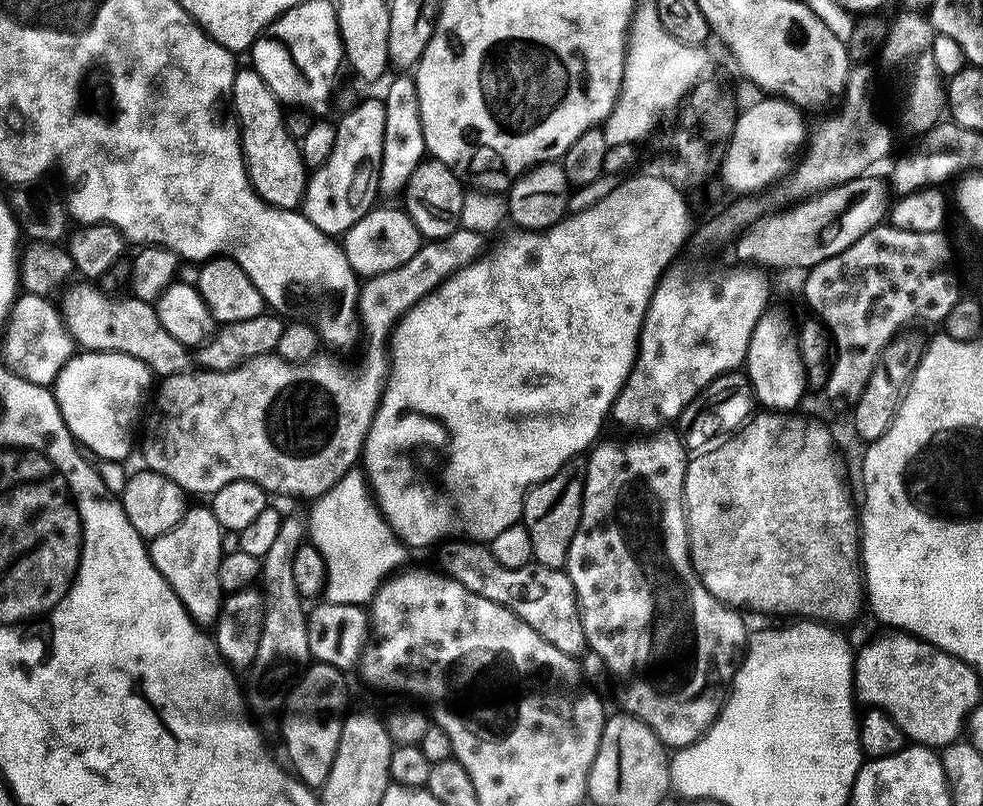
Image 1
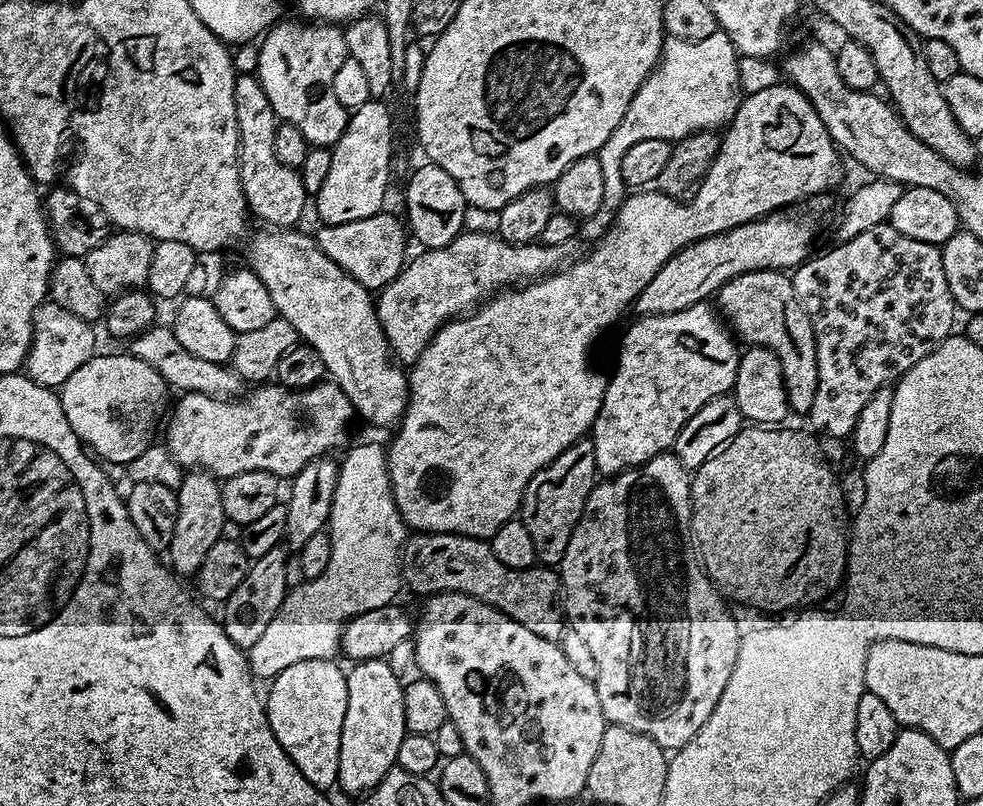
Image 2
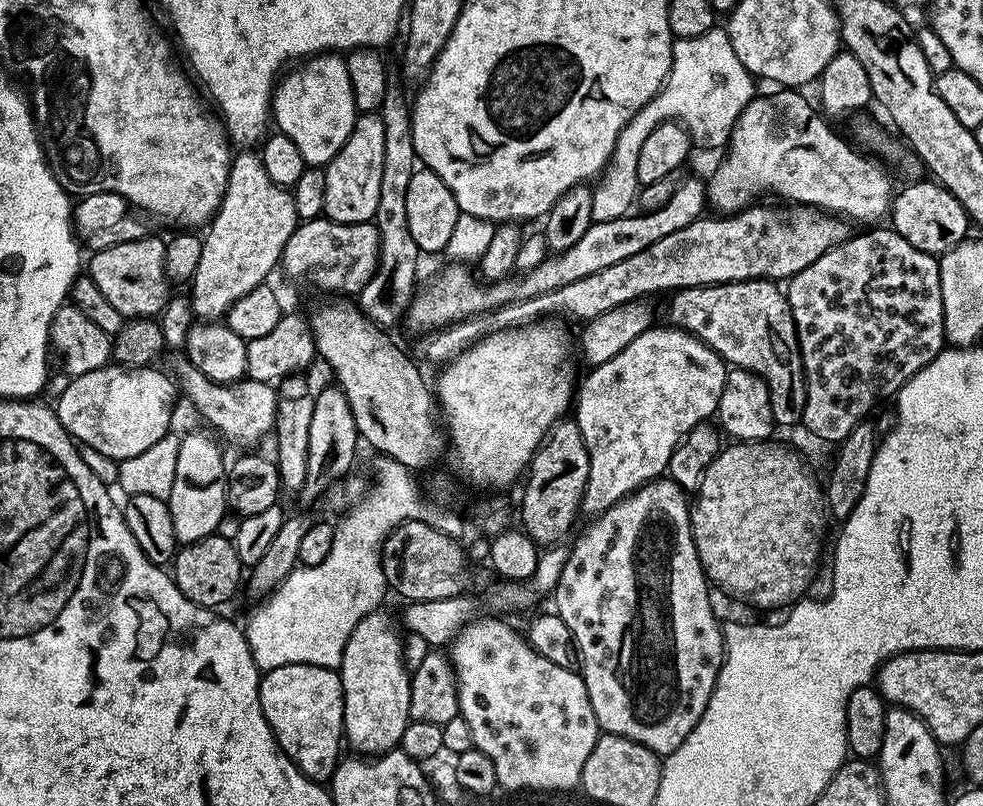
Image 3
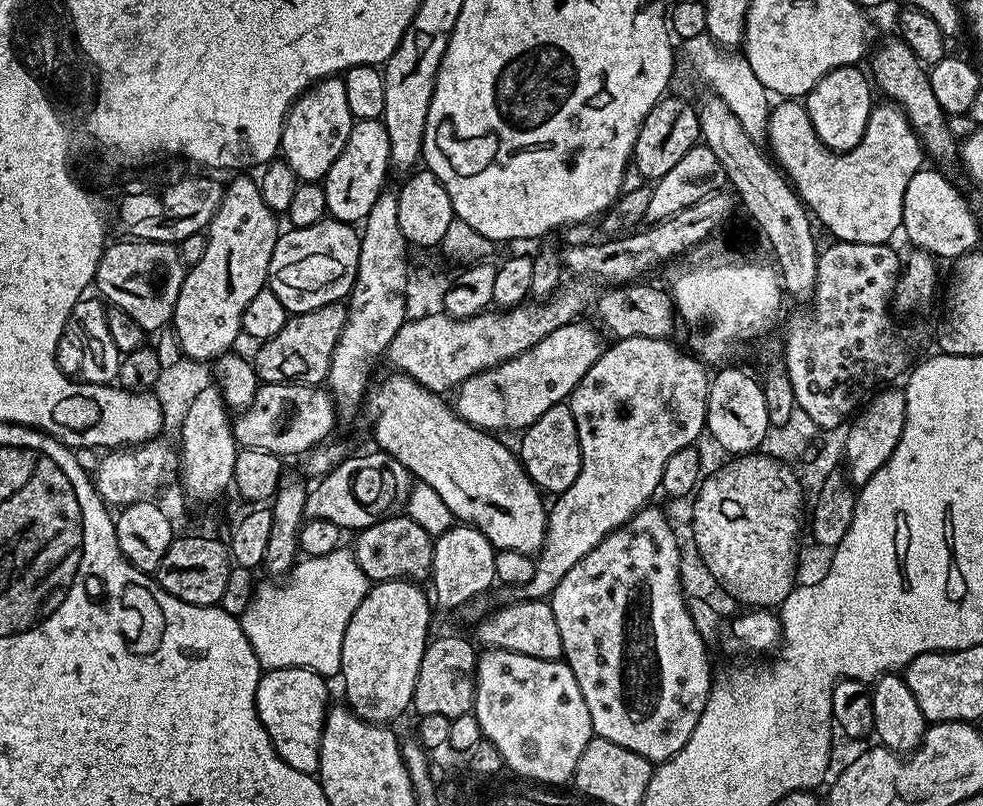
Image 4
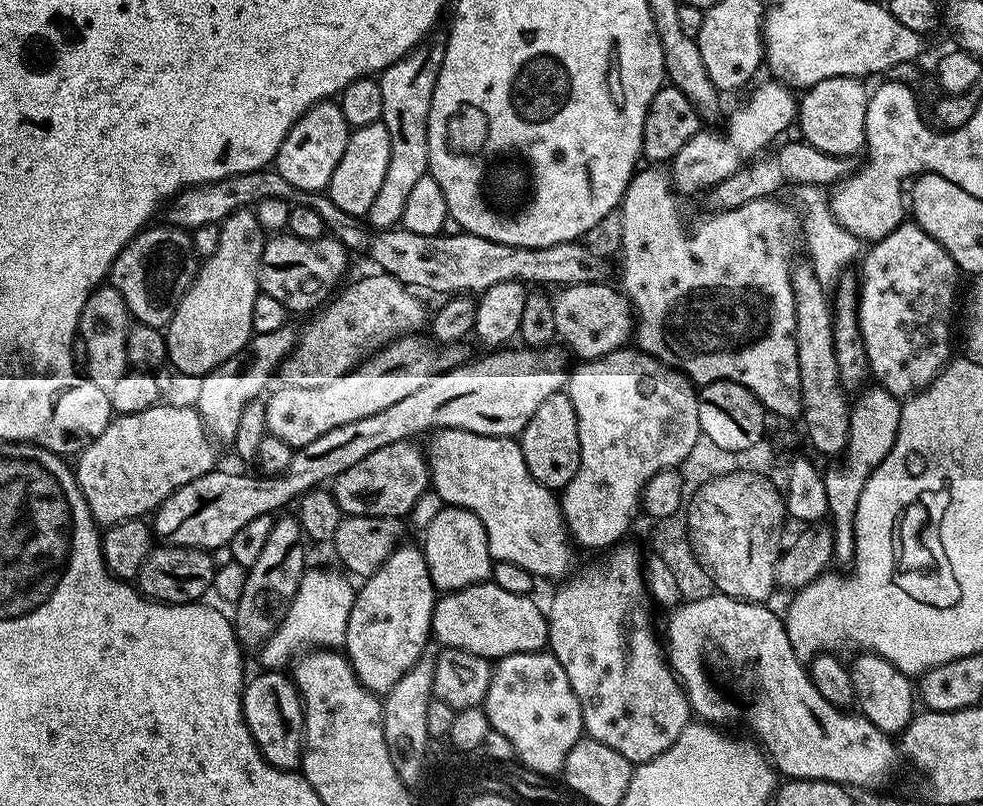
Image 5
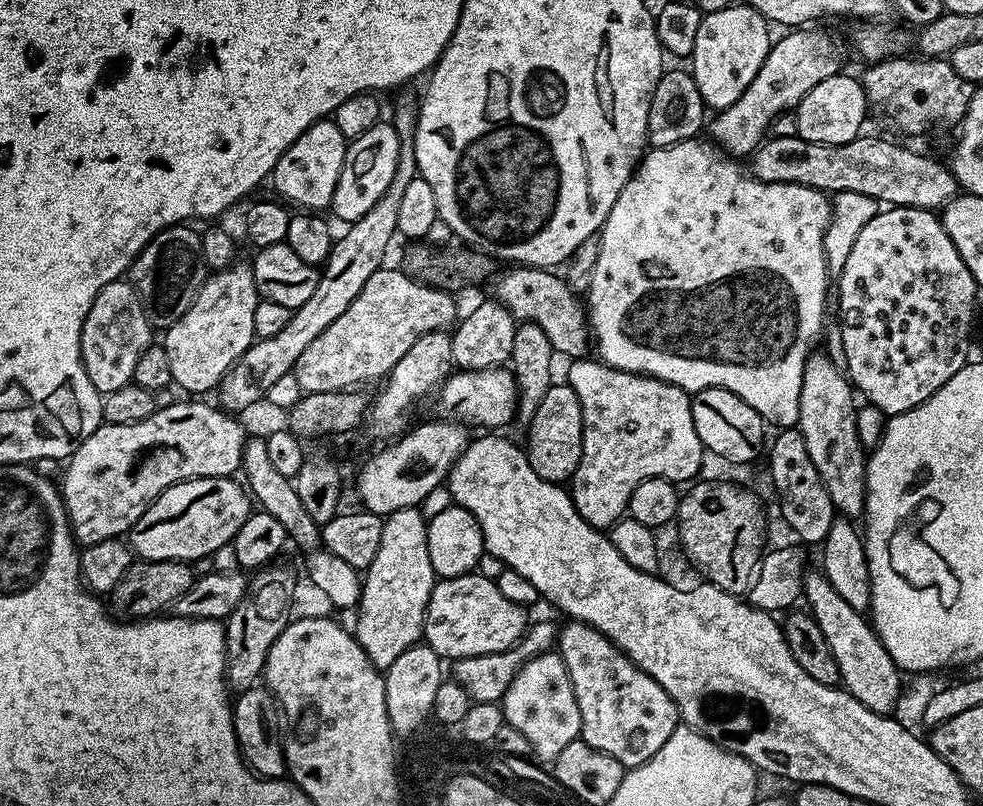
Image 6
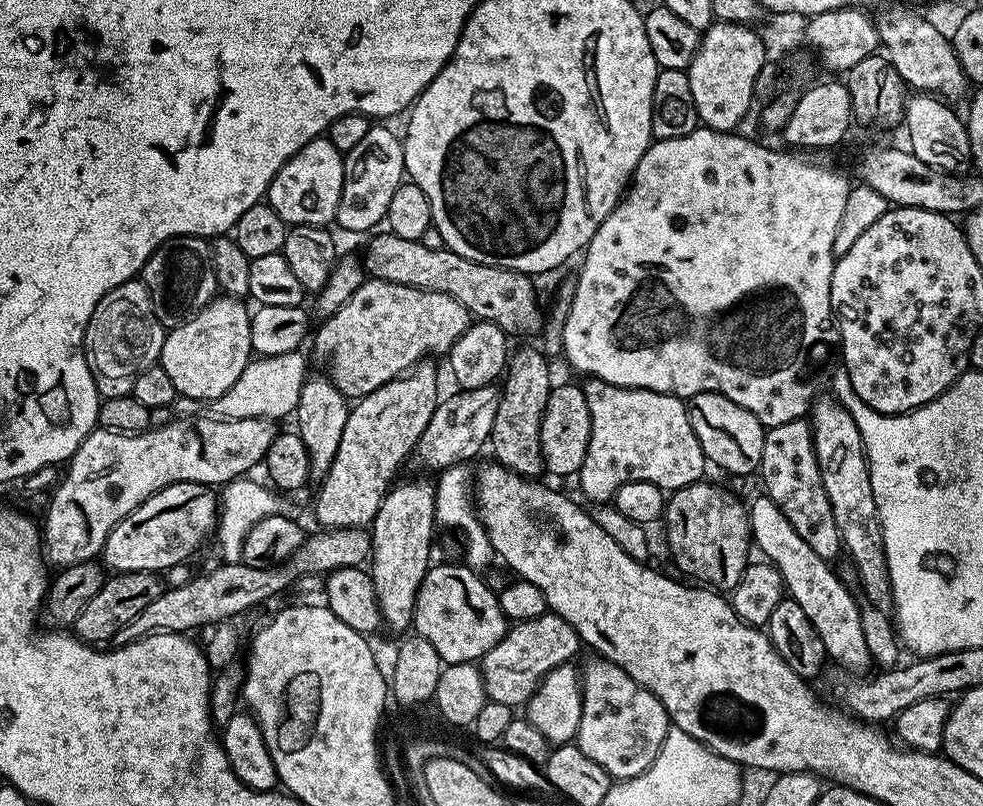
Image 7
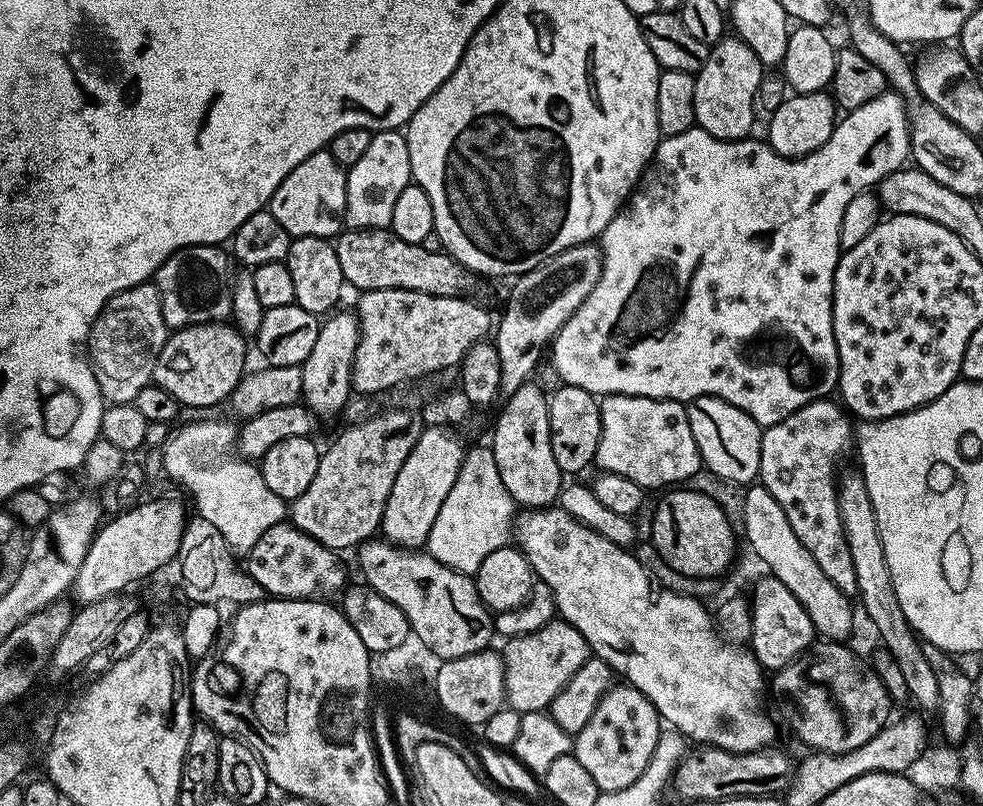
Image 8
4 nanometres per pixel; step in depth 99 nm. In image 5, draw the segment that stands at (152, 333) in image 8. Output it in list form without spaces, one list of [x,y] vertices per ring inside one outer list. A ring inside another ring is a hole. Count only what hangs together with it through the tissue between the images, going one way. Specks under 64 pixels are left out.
[[[101,286],[89,294],[88,300],[80,311],[80,323],[78,325],[78,340],[79,343],[84,343],[84,356],[88,359],[86,375],[89,380],[101,386],[110,386],[114,382],[118,382],[118,378],[122,378],[124,372],[129,371],[130,365],[126,358],[126,338],[129,327],[130,313],[122,294],[118,294],[118,290],[114,290],[110,286]]]

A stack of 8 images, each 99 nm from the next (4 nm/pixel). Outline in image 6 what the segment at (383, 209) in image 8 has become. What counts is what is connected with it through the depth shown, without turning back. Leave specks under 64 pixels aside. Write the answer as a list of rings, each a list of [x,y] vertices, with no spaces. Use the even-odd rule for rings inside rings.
[[[381,122],[370,126],[366,134],[349,143],[342,174],[338,178],[338,186],[330,205],[331,211],[336,211],[338,219],[351,222],[362,218],[362,214],[366,214],[366,210],[370,210],[370,206],[374,206],[374,202],[378,202],[378,198],[386,194],[386,186],[390,186],[398,166],[400,142],[396,127],[390,122]]]

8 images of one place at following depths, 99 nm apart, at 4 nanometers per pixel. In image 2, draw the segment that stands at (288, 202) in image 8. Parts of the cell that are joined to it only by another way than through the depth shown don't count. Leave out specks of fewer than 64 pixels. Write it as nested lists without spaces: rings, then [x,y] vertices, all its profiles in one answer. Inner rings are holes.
[[[283,22],[277,23],[275,27],[271,29],[263,37],[262,43],[259,45],[258,55],[256,58],[256,72],[258,73],[258,79],[262,90],[266,90],[266,98],[270,98],[270,106],[275,110],[277,117],[285,124],[293,124],[294,127],[307,138],[309,145],[312,146],[331,146],[338,142],[338,138],[342,138],[344,133],[344,127],[348,124],[348,118],[350,115],[349,109],[344,109],[342,101],[336,97],[336,75],[340,72],[340,67],[343,66],[344,60],[346,64],[346,57],[348,56],[348,47],[344,41],[343,31],[335,23],[332,22],[300,22],[304,24],[283,24]]]

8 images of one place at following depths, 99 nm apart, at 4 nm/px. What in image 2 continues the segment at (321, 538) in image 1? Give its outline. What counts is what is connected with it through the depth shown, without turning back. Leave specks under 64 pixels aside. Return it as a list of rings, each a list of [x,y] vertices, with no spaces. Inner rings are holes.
[[[354,444],[343,453],[344,461],[340,460],[338,464],[337,486],[326,525],[332,538],[330,566],[326,566],[317,580],[307,581],[303,585],[304,589],[293,587],[273,621],[266,626],[262,638],[247,649],[248,666],[257,681],[271,681],[282,670],[292,668],[294,662],[332,660],[340,646],[340,630],[348,621],[361,616],[366,610],[386,606],[397,599],[396,584],[388,579],[391,578],[392,571],[397,571],[406,539],[406,525],[392,497],[388,458],[385,449],[376,444]]]

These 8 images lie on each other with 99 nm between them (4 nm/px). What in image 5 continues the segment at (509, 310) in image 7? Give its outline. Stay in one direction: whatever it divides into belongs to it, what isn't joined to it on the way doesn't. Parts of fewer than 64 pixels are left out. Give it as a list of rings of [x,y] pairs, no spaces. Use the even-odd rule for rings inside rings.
[[[608,282],[595,284],[566,284],[555,289],[550,299],[554,310],[554,326],[559,343],[564,343],[580,362],[600,360],[606,354],[625,347],[634,336],[634,313],[632,303],[619,287],[611,288]]]

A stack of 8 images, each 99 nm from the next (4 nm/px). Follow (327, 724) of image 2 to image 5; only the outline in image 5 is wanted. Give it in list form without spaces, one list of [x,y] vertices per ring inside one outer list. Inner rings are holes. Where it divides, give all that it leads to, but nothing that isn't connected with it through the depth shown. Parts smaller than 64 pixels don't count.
[[[264,670],[244,686],[244,721],[269,764],[285,770],[300,768],[304,751],[304,702],[296,681],[280,670]]]

